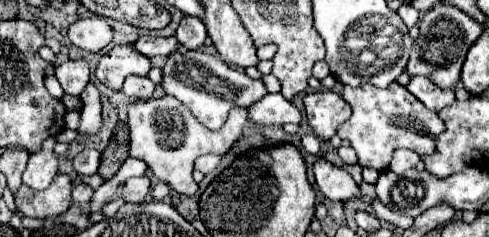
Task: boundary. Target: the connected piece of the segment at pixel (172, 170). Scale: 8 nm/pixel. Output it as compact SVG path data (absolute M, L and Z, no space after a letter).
M163 95L159 99L149 101L133 101L129 105L129 117L127 117L127 125L131 131L129 155L145 161L149 171L177 193L193 195L197 191L197 183L191 177L195 159L207 153L223 155L225 151L229 151L231 145L241 137L245 121L247 111L243 107L233 107L229 111L225 125L219 131L211 131L207 127L201 127L201 123L197 123L197 119L193 117L193 113L173 95Z

